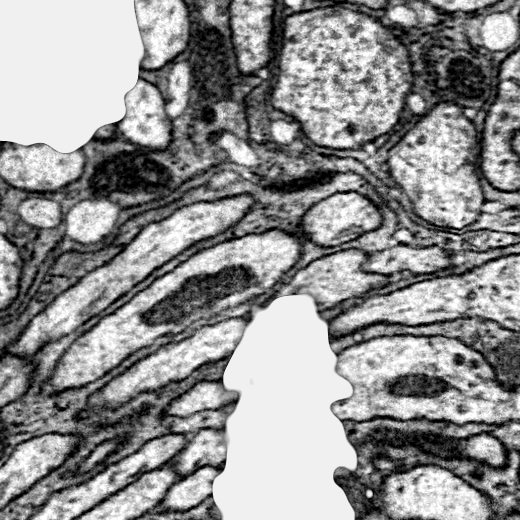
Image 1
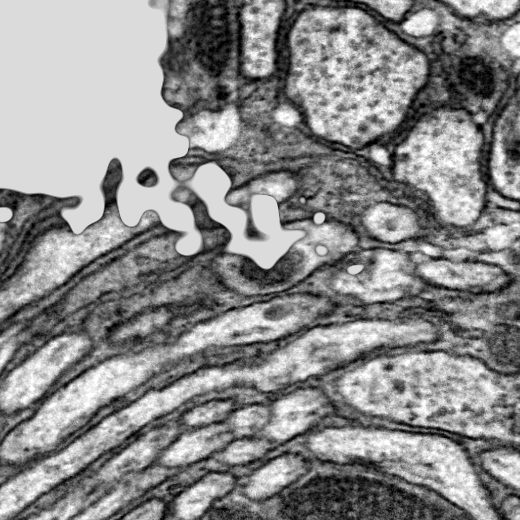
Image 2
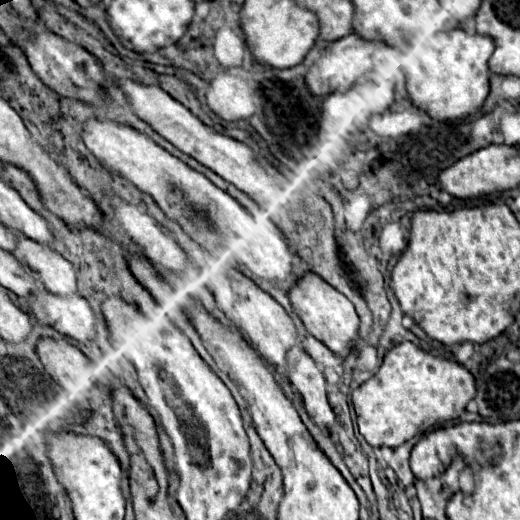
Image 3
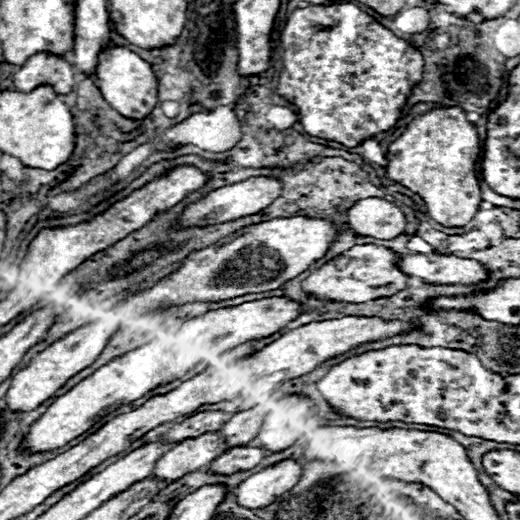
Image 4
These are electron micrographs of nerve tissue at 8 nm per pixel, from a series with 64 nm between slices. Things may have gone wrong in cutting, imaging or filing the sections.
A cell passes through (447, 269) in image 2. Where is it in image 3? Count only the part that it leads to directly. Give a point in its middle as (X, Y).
(303, 374)

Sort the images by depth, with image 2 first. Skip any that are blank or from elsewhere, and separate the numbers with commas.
2, 4, 1, 3

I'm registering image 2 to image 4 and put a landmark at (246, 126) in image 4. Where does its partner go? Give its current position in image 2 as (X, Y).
(252, 129)

